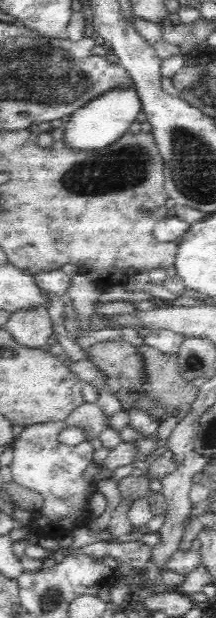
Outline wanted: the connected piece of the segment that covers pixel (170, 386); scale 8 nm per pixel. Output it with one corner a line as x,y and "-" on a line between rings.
146,344
138,347
138,353
142,357
146,368
147,382
144,386
146,391
139,394
135,390
119,388
116,398
122,405
123,411
128,412
131,407
137,407
143,409
154,420
158,421
166,420
168,417
185,418
191,411
192,399
193,396
197,395
197,391
189,387
187,382
182,379
176,355
162,353

